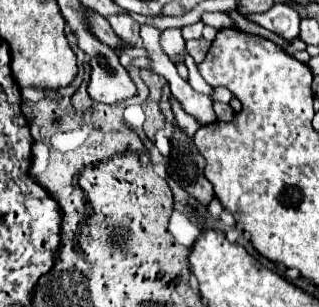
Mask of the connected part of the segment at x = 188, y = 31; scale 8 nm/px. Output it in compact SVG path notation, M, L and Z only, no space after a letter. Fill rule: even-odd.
M197 21L197 23L193 23L193 25L185 25L185 27L181 27L181 35L183 35L185 41L189 41L189 39L199 39L203 27L205 27L203 21Z

